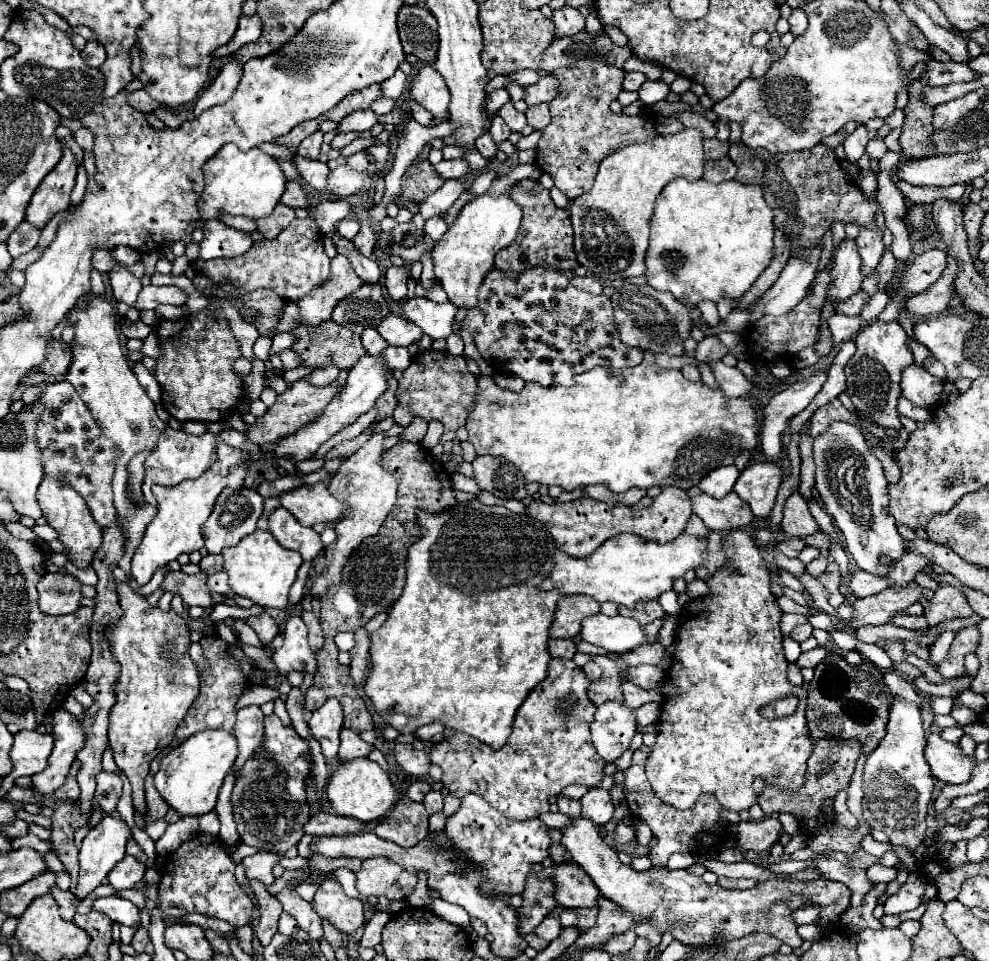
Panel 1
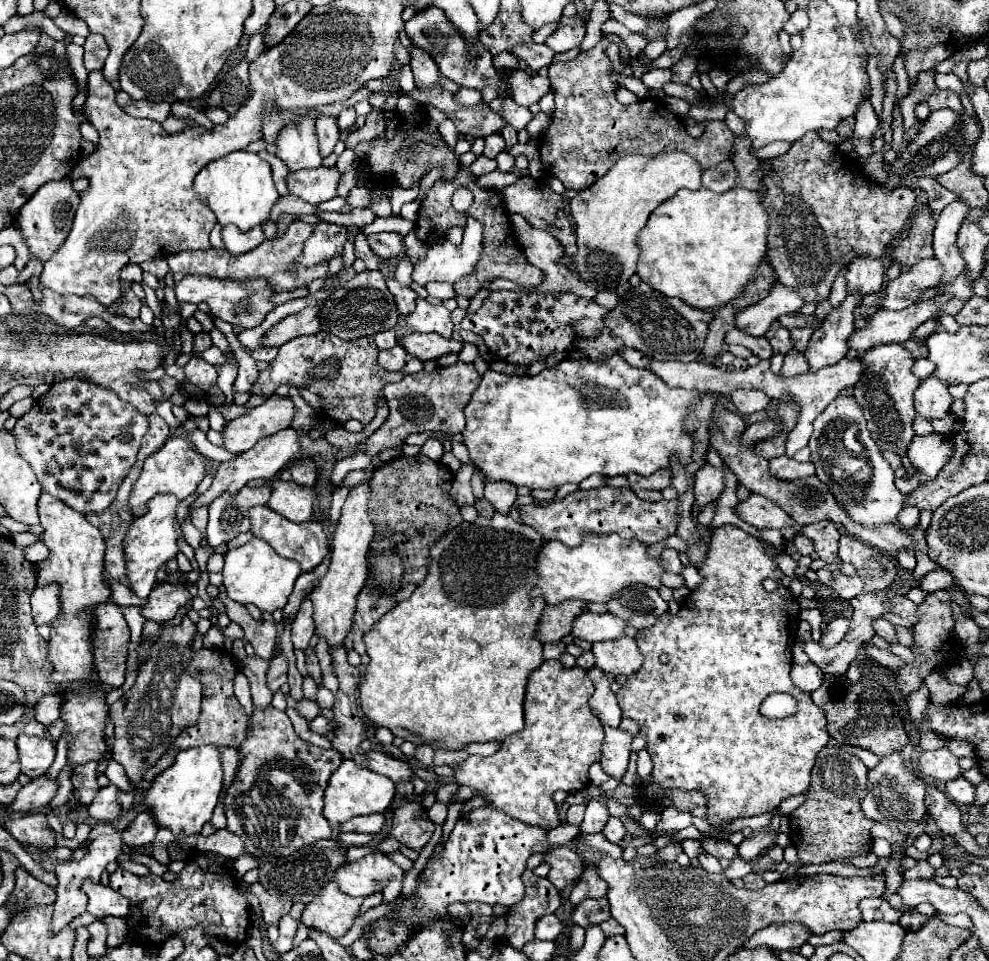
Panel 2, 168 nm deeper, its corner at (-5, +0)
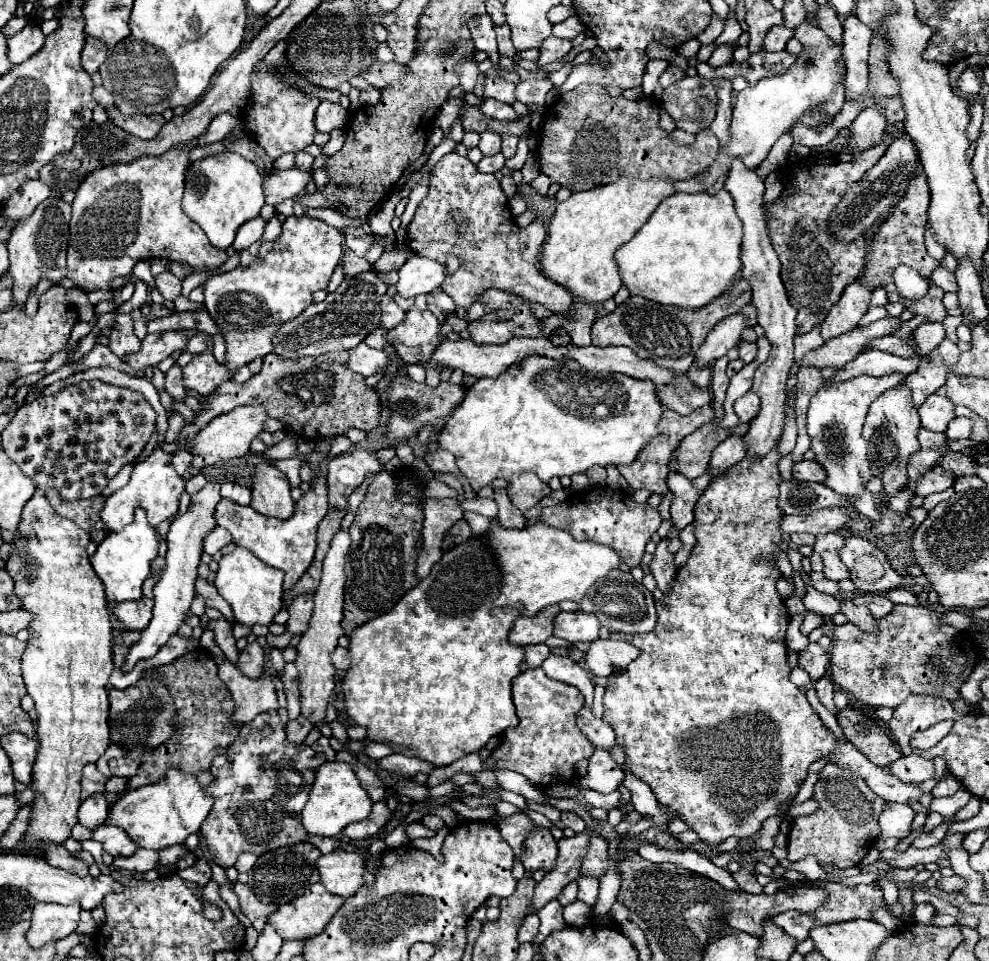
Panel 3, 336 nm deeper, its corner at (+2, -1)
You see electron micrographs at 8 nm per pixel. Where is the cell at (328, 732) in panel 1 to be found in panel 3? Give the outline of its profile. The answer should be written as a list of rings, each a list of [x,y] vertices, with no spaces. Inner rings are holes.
[[[300,715],[298,719],[286,723],[286,735],[292,743],[304,743],[306,735],[312,731],[312,727],[314,725],[308,723],[308,719],[304,719],[304,715]]]

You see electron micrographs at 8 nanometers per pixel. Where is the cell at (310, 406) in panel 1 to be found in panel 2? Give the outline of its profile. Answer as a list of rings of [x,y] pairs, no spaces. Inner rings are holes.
[[[271,396],[261,406],[247,410],[245,414],[237,416],[235,420],[223,426],[223,446],[233,452],[247,452],[251,450],[261,438],[277,434],[285,430],[295,414],[295,406],[291,398]]]

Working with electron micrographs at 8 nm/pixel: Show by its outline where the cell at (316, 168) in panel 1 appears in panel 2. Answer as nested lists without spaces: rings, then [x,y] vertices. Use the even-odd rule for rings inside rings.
[[[301,116],[281,128],[275,142],[275,156],[279,156],[293,172],[301,168],[319,168],[323,158],[317,150],[315,118]]]

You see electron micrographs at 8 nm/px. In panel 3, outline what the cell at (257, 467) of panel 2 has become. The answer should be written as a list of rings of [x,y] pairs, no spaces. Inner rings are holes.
[[[218,479],[208,481],[208,485],[202,491],[192,495],[188,511],[172,521],[172,525],[168,529],[168,535],[166,535],[166,543],[168,543],[166,565],[160,571],[158,583],[154,585],[154,617],[152,617],[150,625],[142,631],[142,637],[132,645],[132,649],[128,653],[128,659],[124,663],[124,671],[130,671],[134,667],[134,663],[140,661],[140,659],[154,657],[156,651],[168,641],[168,637],[172,633],[178,631],[180,623],[184,621],[184,617],[186,617],[186,613],[190,609],[190,603],[194,599],[196,567],[198,567],[200,555],[202,555],[202,539],[212,527],[216,527],[216,521],[214,521],[212,513],[214,513],[218,501],[222,499],[220,485],[222,483]]]

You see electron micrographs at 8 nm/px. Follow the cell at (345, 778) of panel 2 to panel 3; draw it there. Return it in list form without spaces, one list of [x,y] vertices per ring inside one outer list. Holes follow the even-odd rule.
[[[332,761],[332,763],[324,763],[316,771],[316,781],[312,785],[310,799],[302,811],[302,825],[312,835],[334,837],[334,835],[342,833],[342,829],[348,823],[366,819],[370,815],[370,811],[372,811],[372,799],[366,793],[366,789],[360,785],[352,767],[348,763]]]

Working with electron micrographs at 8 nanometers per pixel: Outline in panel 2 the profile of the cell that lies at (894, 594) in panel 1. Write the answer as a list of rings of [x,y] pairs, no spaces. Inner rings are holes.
[[[843,616],[833,618],[833,620],[827,624],[827,628],[825,628],[819,644],[821,644],[823,648],[833,648],[833,646],[837,646],[837,644],[841,642],[841,638],[847,634],[849,624],[851,624],[849,618],[843,618]]]

